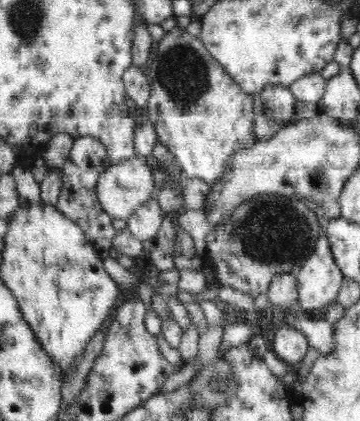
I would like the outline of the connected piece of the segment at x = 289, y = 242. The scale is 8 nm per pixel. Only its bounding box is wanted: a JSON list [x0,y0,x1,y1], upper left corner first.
[203,194,321,298]

